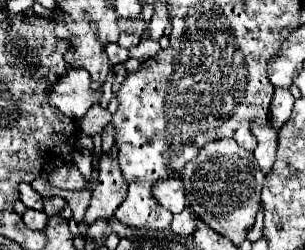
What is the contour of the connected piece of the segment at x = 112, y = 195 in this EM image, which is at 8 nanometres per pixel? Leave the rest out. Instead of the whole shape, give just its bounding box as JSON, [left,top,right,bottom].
[83,148,127,226]

